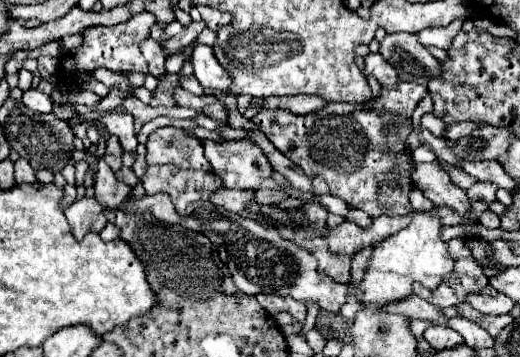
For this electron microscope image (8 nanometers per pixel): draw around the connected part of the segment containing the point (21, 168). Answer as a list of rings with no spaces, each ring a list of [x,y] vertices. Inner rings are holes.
[[[20,158],[16,164],[16,184],[34,184],[36,178],[34,178],[34,170],[32,166],[26,162],[26,158]]]

